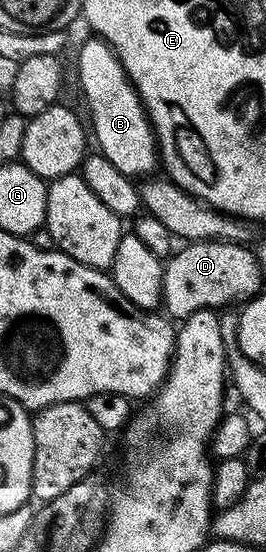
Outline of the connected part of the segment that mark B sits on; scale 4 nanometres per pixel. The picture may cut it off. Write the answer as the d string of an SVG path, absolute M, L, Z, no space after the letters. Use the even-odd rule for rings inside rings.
M90 36L78 50L78 86L90 113L88 126L92 138L98 141L97 149L120 172L131 176L150 176L159 169L160 155L154 127L146 114L138 90L124 72L116 52L103 38ZM94 129L94 130L93 130ZM155 169L155 170L154 170Z

